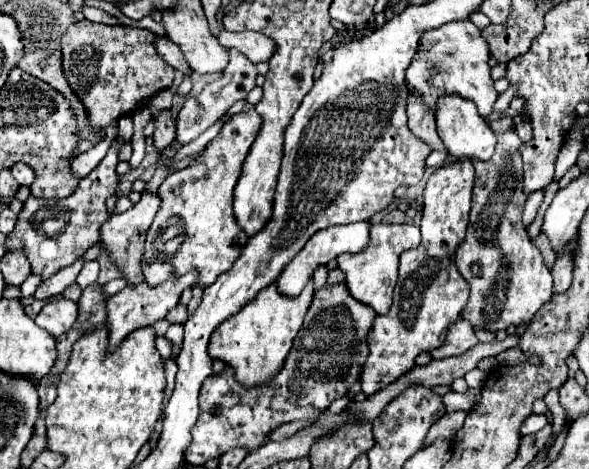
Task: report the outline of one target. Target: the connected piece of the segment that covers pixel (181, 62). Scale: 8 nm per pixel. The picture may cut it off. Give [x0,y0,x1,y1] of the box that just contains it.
[156,37,192,77]

